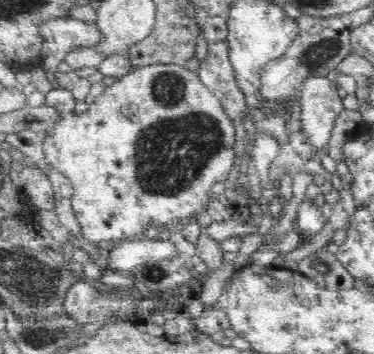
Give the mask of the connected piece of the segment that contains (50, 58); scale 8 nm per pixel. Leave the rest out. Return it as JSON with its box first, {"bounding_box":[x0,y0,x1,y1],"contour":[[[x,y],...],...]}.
{"bounding_box":[38,16,101,80],"contour":[[[71,16],[50,18],[41,22],[38,33],[42,42],[41,66],[46,70],[48,79],[53,80],[57,66],[78,46],[95,47],[101,40],[96,23],[88,23]]]}

